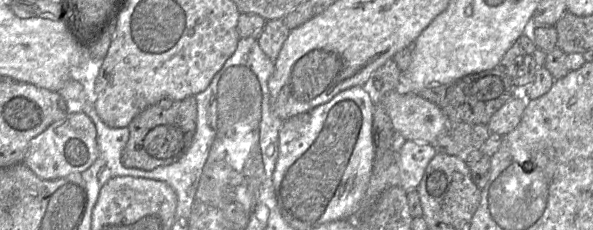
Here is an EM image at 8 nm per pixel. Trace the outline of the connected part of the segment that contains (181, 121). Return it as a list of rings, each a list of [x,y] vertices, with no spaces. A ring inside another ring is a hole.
[[[195,96],[174,101],[167,109],[158,104],[151,105],[136,115],[129,123],[129,139],[122,151],[121,161],[127,168],[153,170],[170,165],[190,148],[196,131],[197,103]]]

